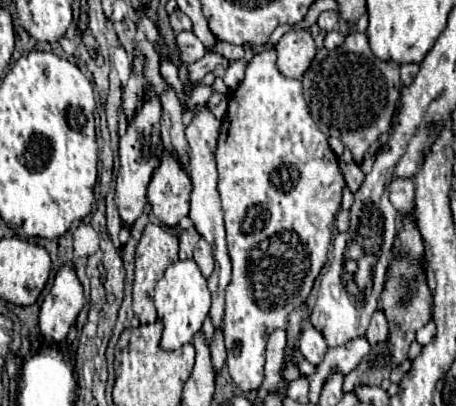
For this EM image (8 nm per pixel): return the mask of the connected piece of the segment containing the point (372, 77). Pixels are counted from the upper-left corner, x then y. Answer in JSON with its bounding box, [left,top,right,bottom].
[302,33,400,163]

